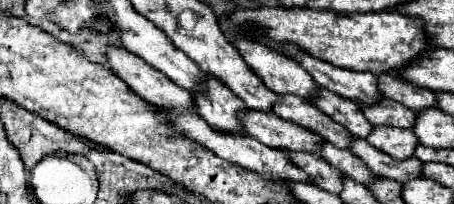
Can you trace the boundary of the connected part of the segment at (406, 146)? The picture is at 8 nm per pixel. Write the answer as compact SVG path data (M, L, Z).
M373 126L371 134L367 136L367 142L377 150L383 150L385 154L399 160L413 156L415 146L419 144L417 138L413 138L411 130L395 126Z

